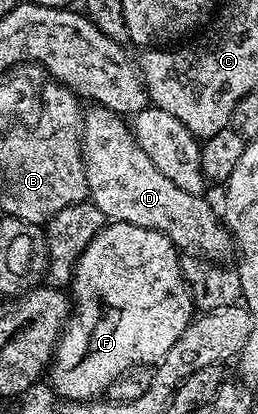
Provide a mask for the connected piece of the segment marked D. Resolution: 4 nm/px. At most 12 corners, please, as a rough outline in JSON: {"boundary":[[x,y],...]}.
{"boundary":[[85,109],[88,200],[215,262],[232,252],[202,196],[164,178],[123,117]]}

